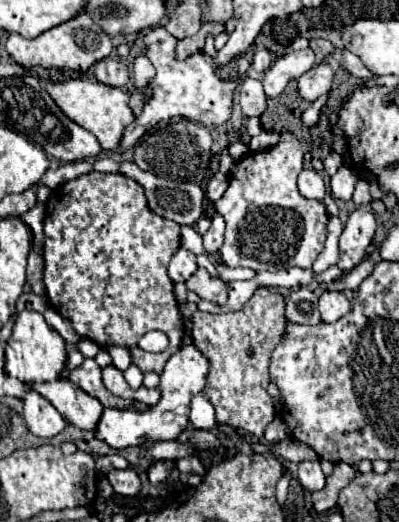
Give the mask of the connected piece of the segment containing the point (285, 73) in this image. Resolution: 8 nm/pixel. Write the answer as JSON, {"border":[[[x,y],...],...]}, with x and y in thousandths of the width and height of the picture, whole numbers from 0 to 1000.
{"border":[[[777,90],[752,98],[722,98],[707,109],[697,109],[682,121],[682,128],[662,140],[662,151],[657,151],[667,182],[672,186],[702,182],[732,151],[747,151],[752,144],[762,144],[789,117],[789,103]]]}

